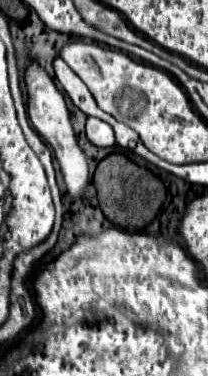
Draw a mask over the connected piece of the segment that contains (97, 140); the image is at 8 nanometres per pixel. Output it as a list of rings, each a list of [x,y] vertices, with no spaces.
[[[89,117],[87,119],[87,139],[97,147],[113,147],[115,145],[115,133],[109,123]]]

